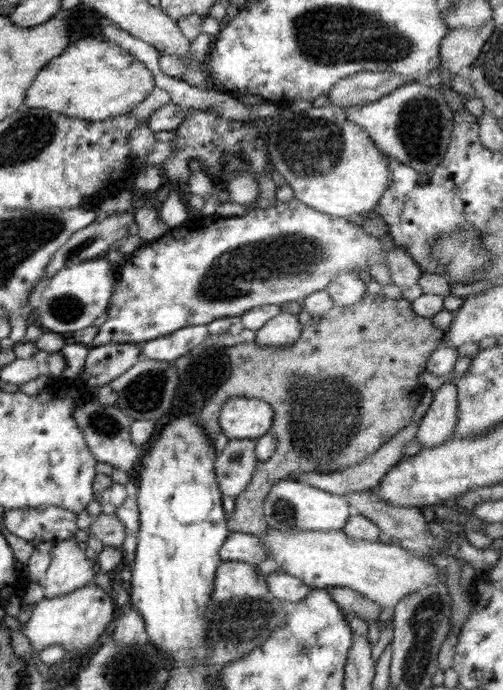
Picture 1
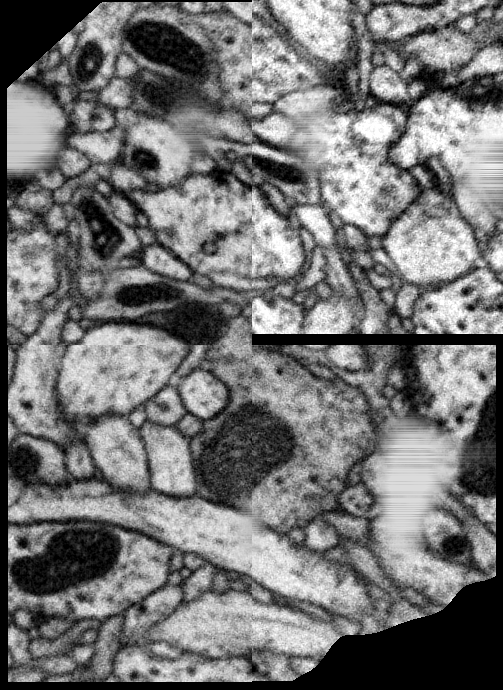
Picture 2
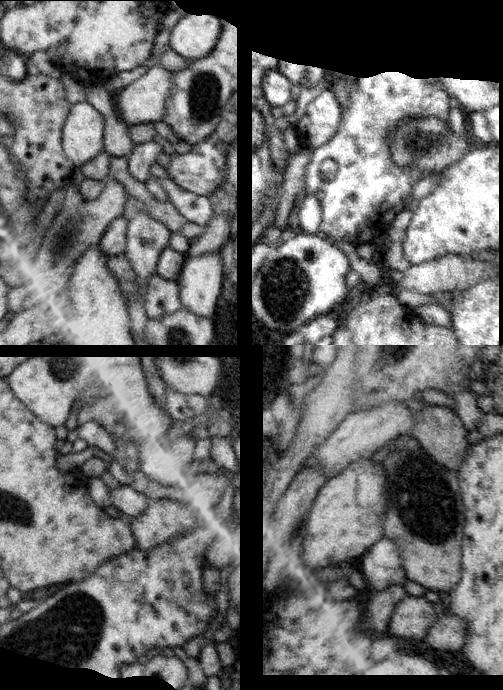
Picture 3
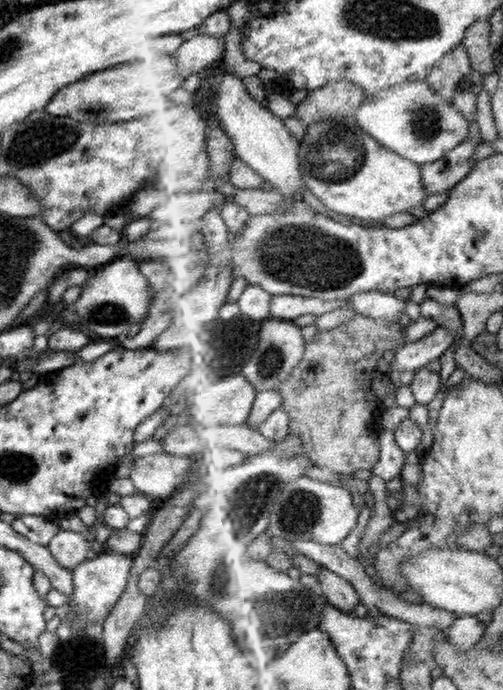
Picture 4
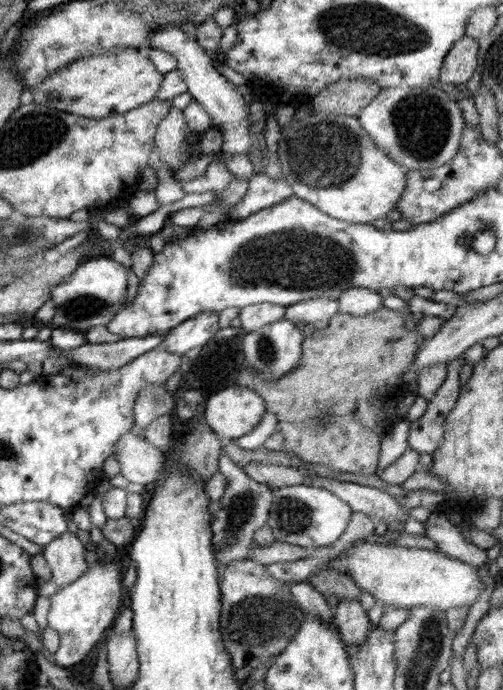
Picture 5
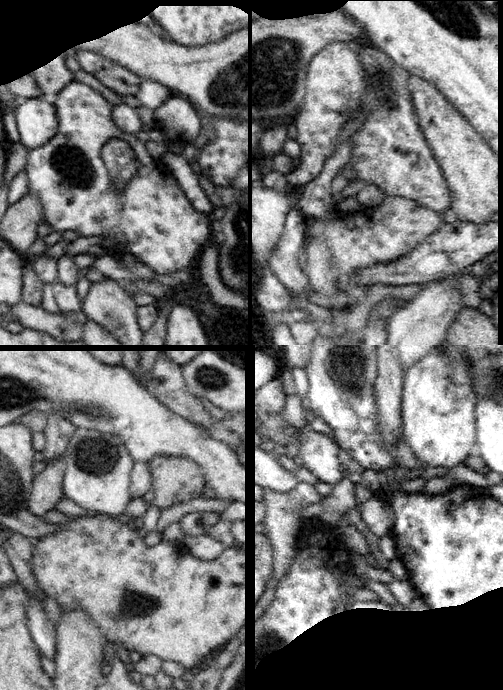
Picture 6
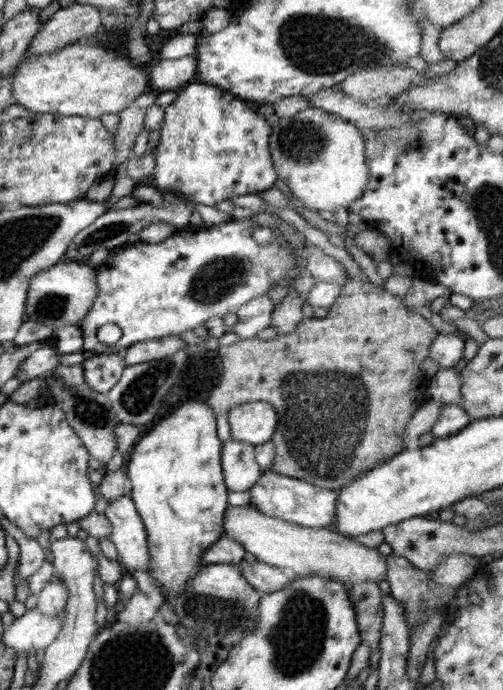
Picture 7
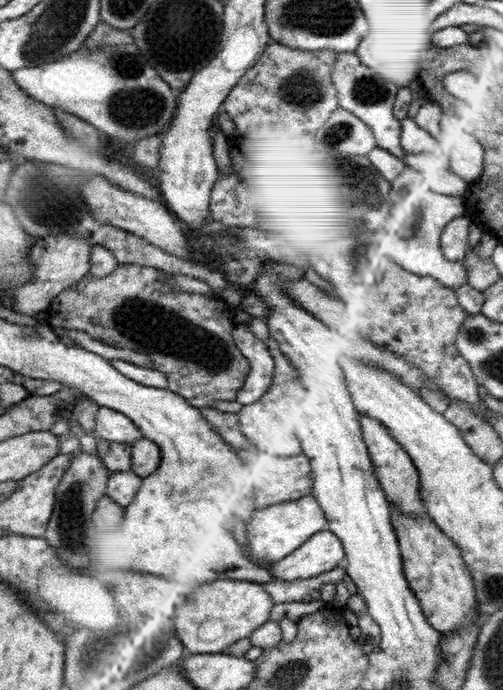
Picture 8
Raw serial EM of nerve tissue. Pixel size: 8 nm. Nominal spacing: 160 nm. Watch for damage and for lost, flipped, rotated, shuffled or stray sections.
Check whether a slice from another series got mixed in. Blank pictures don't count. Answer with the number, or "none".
8

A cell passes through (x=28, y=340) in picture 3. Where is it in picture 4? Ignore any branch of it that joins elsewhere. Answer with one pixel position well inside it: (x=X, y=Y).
(x=339, y=592)

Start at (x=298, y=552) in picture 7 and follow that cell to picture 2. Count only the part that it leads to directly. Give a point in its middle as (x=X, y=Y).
(x=116, y=447)

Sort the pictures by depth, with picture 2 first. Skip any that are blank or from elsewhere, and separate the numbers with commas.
2, 7, 1, 5, 4, 6, 3

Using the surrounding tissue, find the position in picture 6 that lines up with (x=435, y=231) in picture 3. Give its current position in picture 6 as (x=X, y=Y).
(x=328, y=132)

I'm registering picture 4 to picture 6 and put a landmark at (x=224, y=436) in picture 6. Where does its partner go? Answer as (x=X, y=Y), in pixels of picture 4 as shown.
(x=326, y=382)

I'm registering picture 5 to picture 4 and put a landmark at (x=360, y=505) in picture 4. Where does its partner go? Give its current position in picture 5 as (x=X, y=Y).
(x=361, y=513)

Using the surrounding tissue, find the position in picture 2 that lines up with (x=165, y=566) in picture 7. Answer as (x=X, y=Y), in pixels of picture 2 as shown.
(x=37, y=421)

